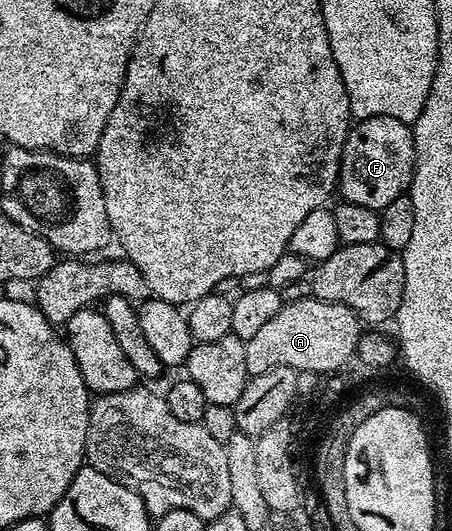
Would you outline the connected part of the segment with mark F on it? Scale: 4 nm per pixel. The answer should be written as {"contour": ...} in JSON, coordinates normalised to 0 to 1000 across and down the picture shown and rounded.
{"contour":[[[827,218],[779,232],[759,277],[759,299],[750,303],[746,362],[765,382],[843,395],[869,380],[869,373],[894,367],[918,324],[918,258],[912,243],[878,222]]]}

